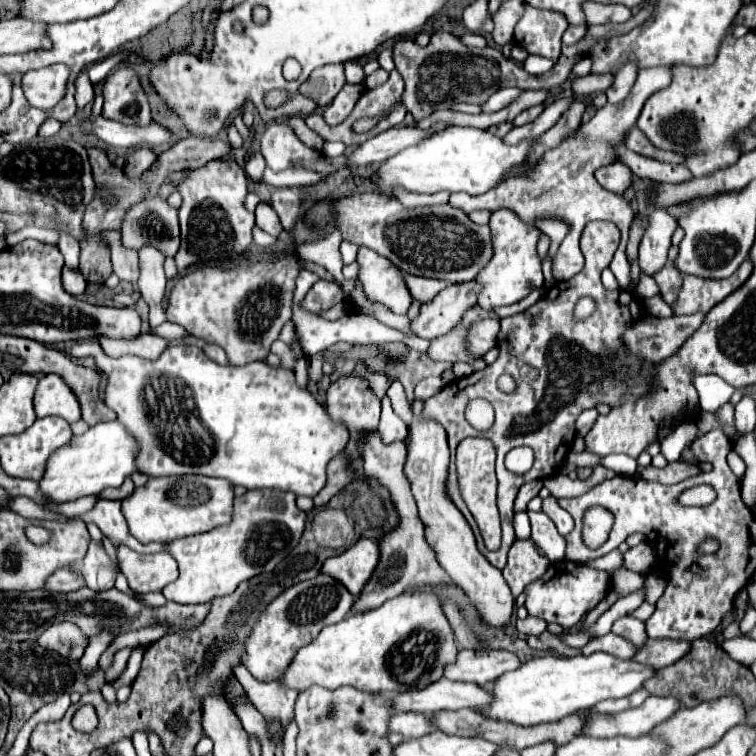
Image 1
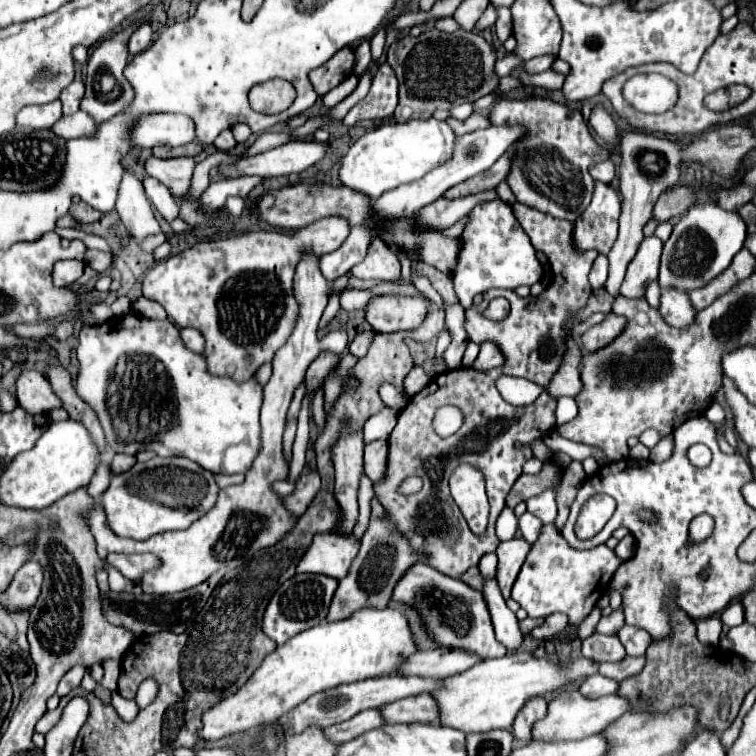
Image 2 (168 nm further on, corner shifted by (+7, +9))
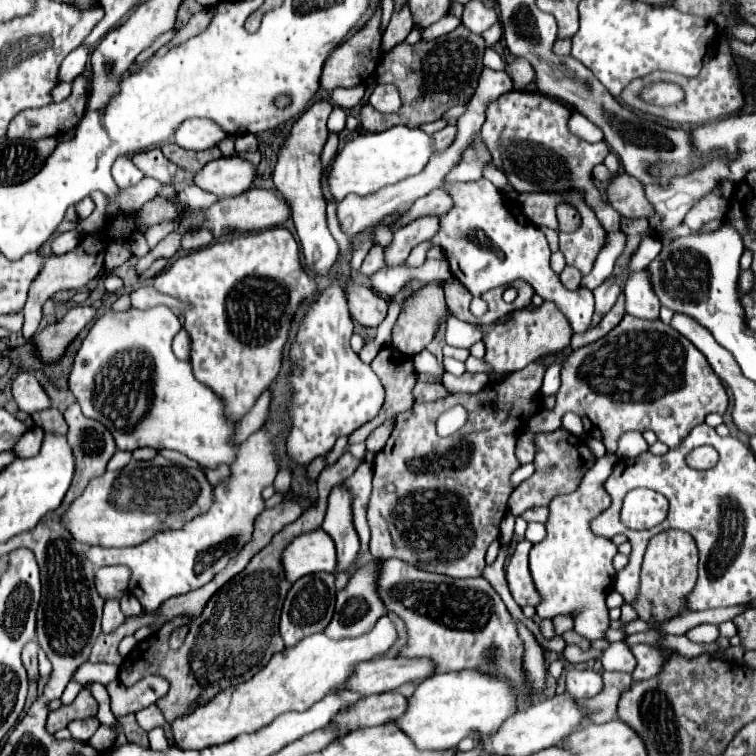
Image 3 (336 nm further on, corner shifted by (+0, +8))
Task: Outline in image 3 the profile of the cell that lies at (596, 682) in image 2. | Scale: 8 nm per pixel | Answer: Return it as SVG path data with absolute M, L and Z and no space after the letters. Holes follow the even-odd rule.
M570 669L566 673L566 693L576 699L594 697L602 689L602 677L594 671L584 669Z

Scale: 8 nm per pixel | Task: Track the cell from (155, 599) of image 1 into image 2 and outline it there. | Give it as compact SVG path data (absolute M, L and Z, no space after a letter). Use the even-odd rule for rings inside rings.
M103 560L103 566L109 572L109 586L111 586L111 590L115 590L115 592L135 592L137 588L141 588L139 582L131 582L125 576L121 576L119 572L115 572L115 568L107 564L107 560Z

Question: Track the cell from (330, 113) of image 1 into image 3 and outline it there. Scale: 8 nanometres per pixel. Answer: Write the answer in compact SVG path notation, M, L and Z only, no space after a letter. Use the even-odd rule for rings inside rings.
M358 85L358 87L352 87L352 89L334 89L332 91L332 103L342 107L342 109L352 109L354 105L358 105L364 97L364 85Z

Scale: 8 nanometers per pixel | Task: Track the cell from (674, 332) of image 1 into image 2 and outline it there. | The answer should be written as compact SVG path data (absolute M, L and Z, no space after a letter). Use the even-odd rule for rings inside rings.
M609 314L601 324L593 326L589 332L585 332L581 336L581 344L583 344L585 352L597 352L597 350L605 348L605 344L613 342L625 330L625 324L627 324L627 320L623 316Z

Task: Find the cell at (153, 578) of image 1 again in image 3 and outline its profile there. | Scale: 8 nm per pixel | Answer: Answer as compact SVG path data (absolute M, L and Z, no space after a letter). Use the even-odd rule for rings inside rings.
M122 565L102 567L96 571L96 591L100 597L120 599L128 589L128 569Z

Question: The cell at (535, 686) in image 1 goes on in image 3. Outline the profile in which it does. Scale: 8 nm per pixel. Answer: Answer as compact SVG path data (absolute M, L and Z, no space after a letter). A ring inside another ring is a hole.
M454 671L454 673L442 673L432 675L424 679L416 691L408 697L408 709L396 719L394 723L400 731L404 731L408 737L412 737L412 743L416 749L450 749L458 745L470 731L476 731L480 737L486 733L494 733L512 713L516 713L516 691L512 683L504 677L490 677L480 671Z

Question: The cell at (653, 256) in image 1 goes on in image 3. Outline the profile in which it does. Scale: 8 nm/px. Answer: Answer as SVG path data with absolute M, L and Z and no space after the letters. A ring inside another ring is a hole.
M648 269L630 275L630 279L624 287L624 295L626 295L626 313L628 315L642 317L646 321L658 319L660 301L656 299L656 295L652 291Z

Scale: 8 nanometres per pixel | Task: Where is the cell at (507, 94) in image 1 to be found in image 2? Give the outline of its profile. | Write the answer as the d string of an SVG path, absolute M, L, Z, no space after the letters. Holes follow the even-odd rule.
M539 56L539 58L533 58L533 60L523 62L521 70L527 72L527 74L539 74L539 72L549 70L553 62L555 62L555 56Z

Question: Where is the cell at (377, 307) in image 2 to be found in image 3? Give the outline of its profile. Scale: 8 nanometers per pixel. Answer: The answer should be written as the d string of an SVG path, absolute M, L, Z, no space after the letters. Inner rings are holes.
M348 279L344 283L344 291L348 297L348 309L352 319L356 319L364 327L378 327L388 313L388 303L374 295L368 287L354 283Z

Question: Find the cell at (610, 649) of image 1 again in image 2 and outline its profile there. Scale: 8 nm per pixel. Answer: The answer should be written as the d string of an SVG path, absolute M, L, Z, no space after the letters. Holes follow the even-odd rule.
M593 634L591 638L583 640L583 656L599 662L615 662L623 660L625 648L617 636Z

